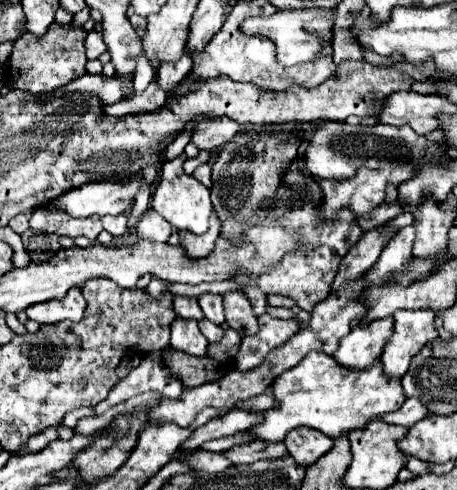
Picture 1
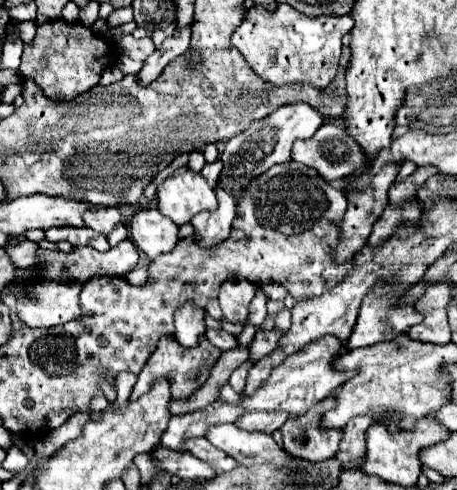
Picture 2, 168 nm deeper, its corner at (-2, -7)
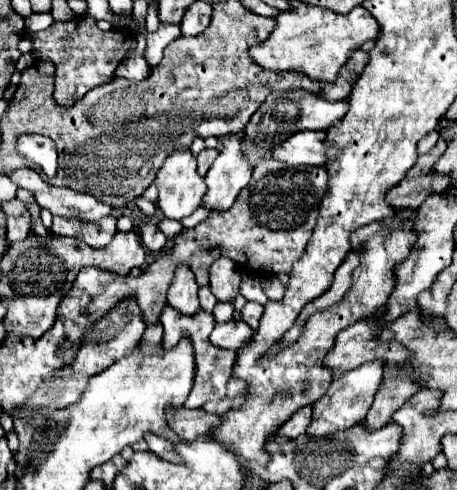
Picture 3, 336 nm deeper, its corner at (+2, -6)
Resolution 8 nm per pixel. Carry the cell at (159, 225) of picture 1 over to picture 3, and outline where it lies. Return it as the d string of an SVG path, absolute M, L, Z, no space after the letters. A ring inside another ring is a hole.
M148 218L140 224L140 238L142 238L142 244L150 252L160 252L166 246L166 236L158 230L156 222L148 220Z

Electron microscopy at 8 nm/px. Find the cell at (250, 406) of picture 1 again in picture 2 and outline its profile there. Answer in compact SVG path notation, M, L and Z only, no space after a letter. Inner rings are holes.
M328 397L316 403L306 415L288 419L280 427L284 449L292 457L304 459L310 463L320 463L336 455L342 429L328 429L328 431L320 429L320 419L330 407L334 407L334 399Z

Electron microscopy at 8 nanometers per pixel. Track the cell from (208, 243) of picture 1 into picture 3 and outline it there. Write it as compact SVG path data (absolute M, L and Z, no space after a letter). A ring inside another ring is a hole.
M242 132L230 134L224 140L224 148L220 150L218 158L214 160L214 164L210 166L208 174L206 174L206 184L208 184L208 194L204 196L204 206L210 210L226 210L234 204L238 192L242 188L246 188L246 184L250 182L252 176L252 166L246 162L246 154L242 150Z

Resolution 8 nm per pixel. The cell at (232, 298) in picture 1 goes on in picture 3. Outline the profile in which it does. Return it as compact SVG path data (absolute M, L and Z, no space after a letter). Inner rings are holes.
M218 258L218 262L210 266L210 288L220 302L232 302L238 296L240 280L238 264L230 258Z

